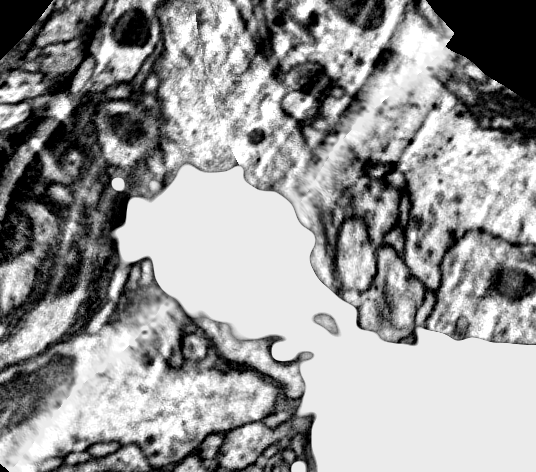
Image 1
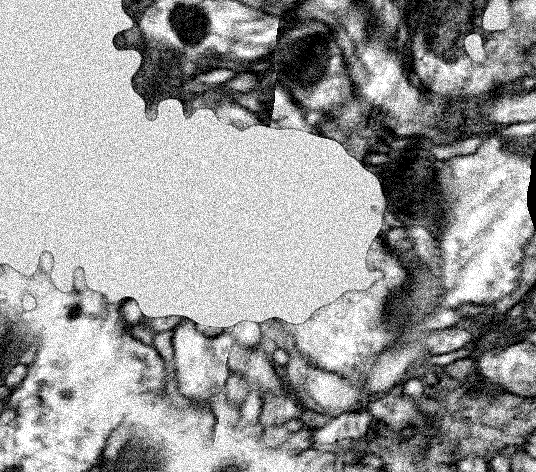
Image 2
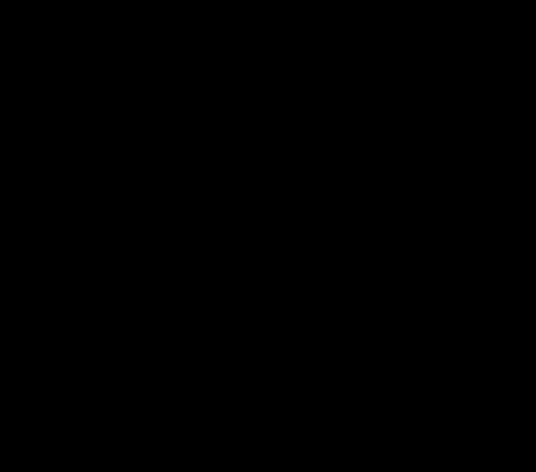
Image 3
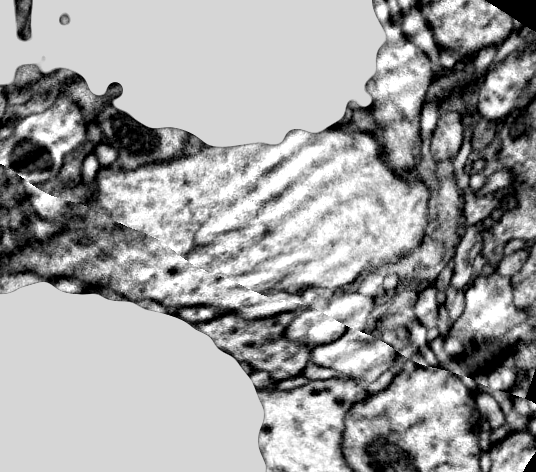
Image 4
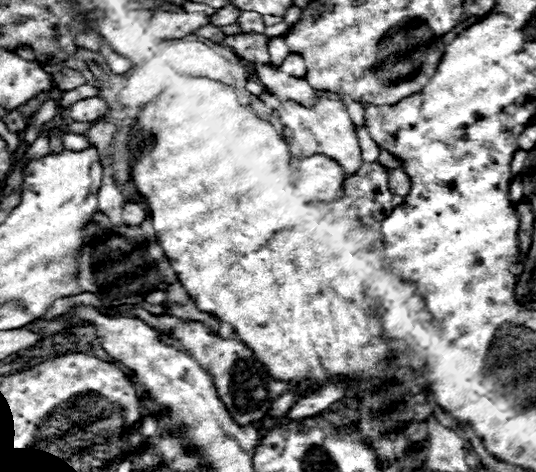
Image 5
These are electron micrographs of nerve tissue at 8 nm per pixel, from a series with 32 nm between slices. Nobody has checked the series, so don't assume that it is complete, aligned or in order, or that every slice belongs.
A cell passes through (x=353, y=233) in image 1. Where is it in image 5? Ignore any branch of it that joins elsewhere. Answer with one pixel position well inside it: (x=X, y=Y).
(x=318, y=178)

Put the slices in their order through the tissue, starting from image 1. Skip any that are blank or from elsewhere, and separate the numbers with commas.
1, 4, 2, 5

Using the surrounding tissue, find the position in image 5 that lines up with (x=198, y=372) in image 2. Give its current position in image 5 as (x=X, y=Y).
(x=330, y=120)

